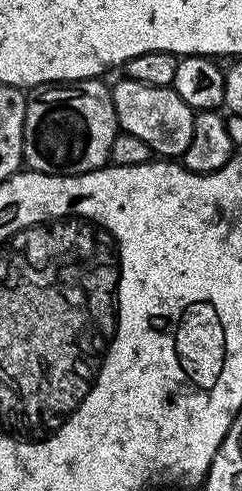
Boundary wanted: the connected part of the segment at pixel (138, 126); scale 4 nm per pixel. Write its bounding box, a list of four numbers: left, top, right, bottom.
[112,79,195,159]

